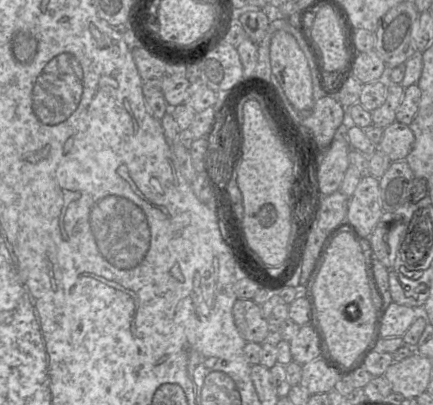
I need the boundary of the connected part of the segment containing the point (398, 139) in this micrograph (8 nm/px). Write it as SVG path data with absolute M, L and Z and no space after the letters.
M393 122L383 129L383 136L378 148L381 149L390 160L405 160L414 144L414 134L409 125Z

